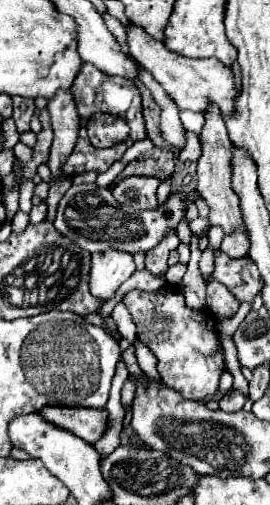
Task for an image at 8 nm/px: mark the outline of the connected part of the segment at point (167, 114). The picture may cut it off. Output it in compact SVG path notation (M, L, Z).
M138 69L138 77L140 81L150 89L150 93L154 95L154 101L162 107L162 117L160 117L160 135L164 141L168 141L172 147L182 149L186 143L184 131L180 131L180 117L178 117L178 109L174 105L174 101L164 93L164 89L160 87L160 83L156 83L156 79L144 69Z

